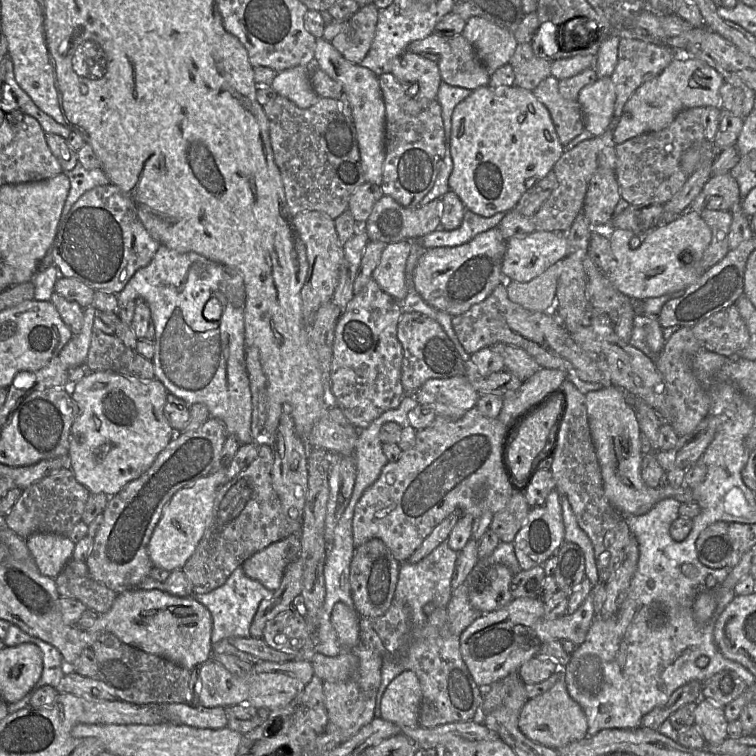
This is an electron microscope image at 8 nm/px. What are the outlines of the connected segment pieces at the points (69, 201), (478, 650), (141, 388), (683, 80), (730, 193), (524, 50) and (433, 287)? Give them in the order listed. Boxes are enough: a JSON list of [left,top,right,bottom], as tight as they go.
[[61,163,110,217],[460,594,595,689],[68,371,176,496],[613,59,724,145],[690,173,742,214],[509,43,551,91],[413,227,506,316]]

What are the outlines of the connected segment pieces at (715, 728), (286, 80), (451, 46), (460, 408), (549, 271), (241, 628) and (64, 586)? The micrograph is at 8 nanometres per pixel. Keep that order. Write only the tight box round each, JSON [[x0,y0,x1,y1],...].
[[694,698,728,744],[270,66,319,108],[407,34,490,91],[413,376,480,421],[507,261,562,312],[192,567,273,644],[55,560,118,614]]

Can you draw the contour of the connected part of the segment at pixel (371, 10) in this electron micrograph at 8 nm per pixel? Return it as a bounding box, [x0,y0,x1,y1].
[331,3,378,64]

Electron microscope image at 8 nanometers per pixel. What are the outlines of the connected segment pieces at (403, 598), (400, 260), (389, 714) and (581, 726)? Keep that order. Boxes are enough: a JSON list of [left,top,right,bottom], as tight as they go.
[[394,540,458,628],[372,240,412,302],[380,670,422,726],[518,675,588,750]]

